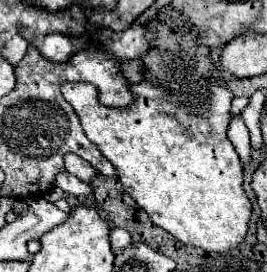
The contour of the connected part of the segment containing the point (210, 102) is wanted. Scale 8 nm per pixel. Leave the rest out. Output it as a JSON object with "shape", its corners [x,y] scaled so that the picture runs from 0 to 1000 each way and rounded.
{"shape":[[[640,63],[640,77],[588,99],[588,188],[566,188],[536,210],[551,246],[543,298],[491,313],[513,364],[483,401],[386,393],[363,371],[363,327],[341,305],[236,305],[228,342],[288,408],[326,511],[363,533],[371,555],[423,599],[461,695],[513,739],[528,768],[551,776],[566,813],[693,901],[828,930],[895,908],[918,886],[940,805],[940,739],[910,695],[910,621],[843,489],[858,467],[873,342],[820,313],[835,268],[805,232],[820,210],[813,188],[783,195],[775,180],[753,180],[730,143],[730,114],[670,114],[663,129],[633,121],[670,77],[670,63]]]}

